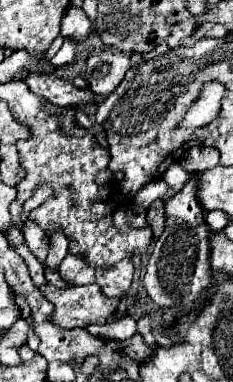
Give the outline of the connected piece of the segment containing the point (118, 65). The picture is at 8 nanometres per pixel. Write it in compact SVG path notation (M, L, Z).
M114 49L90 55L86 59L86 73L84 73L88 89L92 89L92 93L96 95L112 93L120 85L128 67L130 67L130 55L124 55Z

